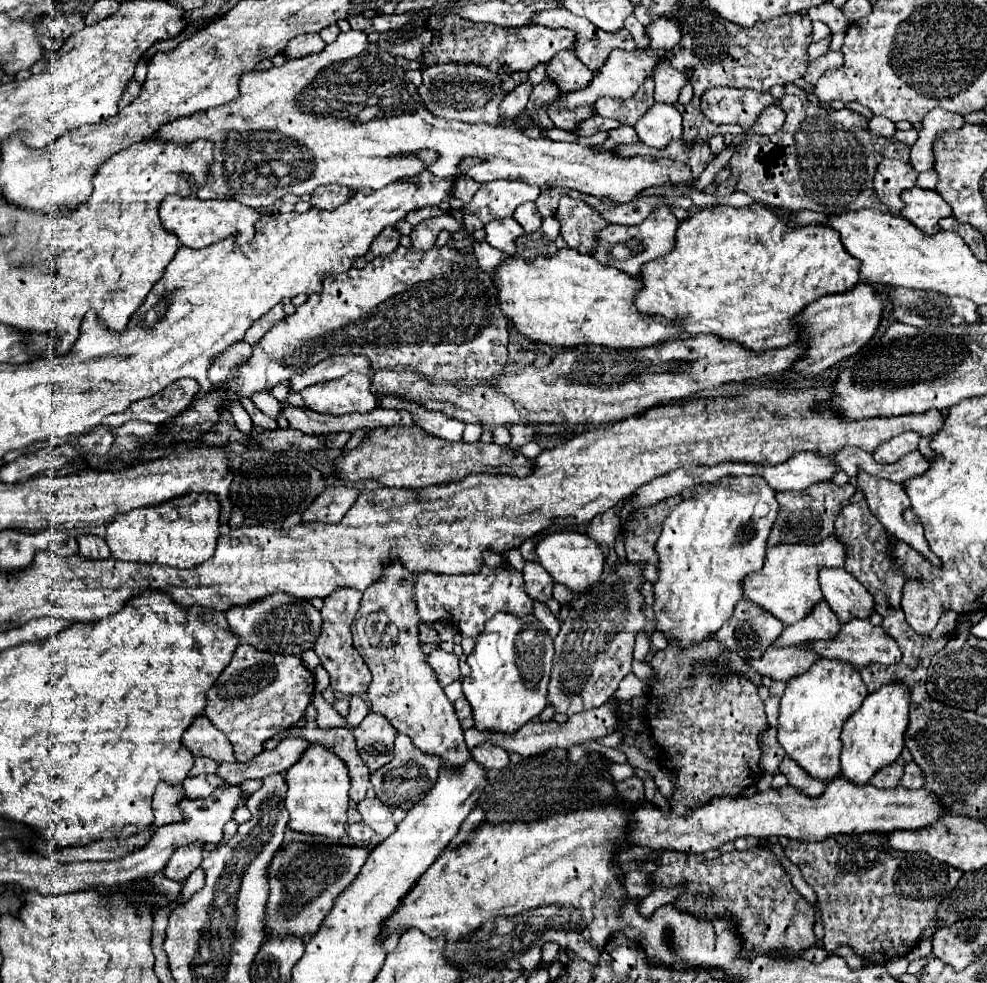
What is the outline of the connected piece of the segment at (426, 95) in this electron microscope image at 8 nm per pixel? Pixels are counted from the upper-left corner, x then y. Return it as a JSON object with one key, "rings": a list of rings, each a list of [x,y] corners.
{"rings":[[[435,64],[427,66],[423,72],[423,84],[417,88],[421,94],[421,100],[425,102],[425,108],[439,118],[457,118],[461,122],[469,124],[501,124],[499,116],[499,104],[505,98],[505,90],[501,88],[501,80],[497,74],[493,74],[485,66],[477,64]]]}

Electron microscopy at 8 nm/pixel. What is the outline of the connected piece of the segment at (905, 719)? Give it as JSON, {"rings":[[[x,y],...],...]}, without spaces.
{"rings":[[[887,682],[885,686],[869,694],[859,710],[853,712],[853,716],[845,722],[841,732],[841,774],[847,780],[867,784],[873,772],[877,772],[885,764],[895,762],[895,758],[901,754],[905,746],[905,728],[909,726],[909,696],[911,690],[903,682]]]}

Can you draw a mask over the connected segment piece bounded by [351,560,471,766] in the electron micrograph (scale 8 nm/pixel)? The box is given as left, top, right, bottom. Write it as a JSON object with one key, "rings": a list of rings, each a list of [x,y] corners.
{"rings":[[[389,560],[381,570],[381,578],[363,592],[361,608],[357,610],[351,632],[357,652],[361,652],[373,674],[367,696],[371,710],[383,714],[399,732],[407,734],[419,750],[441,756],[445,766],[461,766],[471,758],[471,754],[465,746],[463,728],[457,720],[455,708],[445,696],[419,644],[421,618],[413,590],[415,576],[411,576],[399,560]]]}

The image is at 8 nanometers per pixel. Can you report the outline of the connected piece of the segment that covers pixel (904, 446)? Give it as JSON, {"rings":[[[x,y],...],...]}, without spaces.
{"rings":[[[905,432],[901,436],[895,436],[895,438],[887,440],[885,444],[881,444],[879,450],[873,454],[873,458],[883,464],[893,464],[899,458],[903,458],[905,454],[917,450],[917,444],[919,444],[919,436],[915,432]]]}

